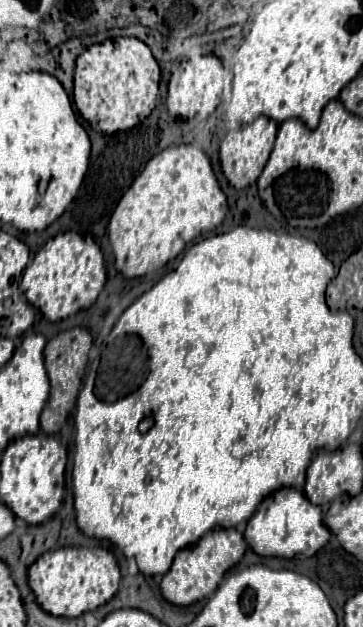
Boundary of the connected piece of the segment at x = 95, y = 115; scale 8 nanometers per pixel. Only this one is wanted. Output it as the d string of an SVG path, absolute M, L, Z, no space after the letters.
M116 37L86 49L76 61L74 105L82 119L96 131L114 135L136 127L156 105L160 85L160 67L148 45L136 37Z

